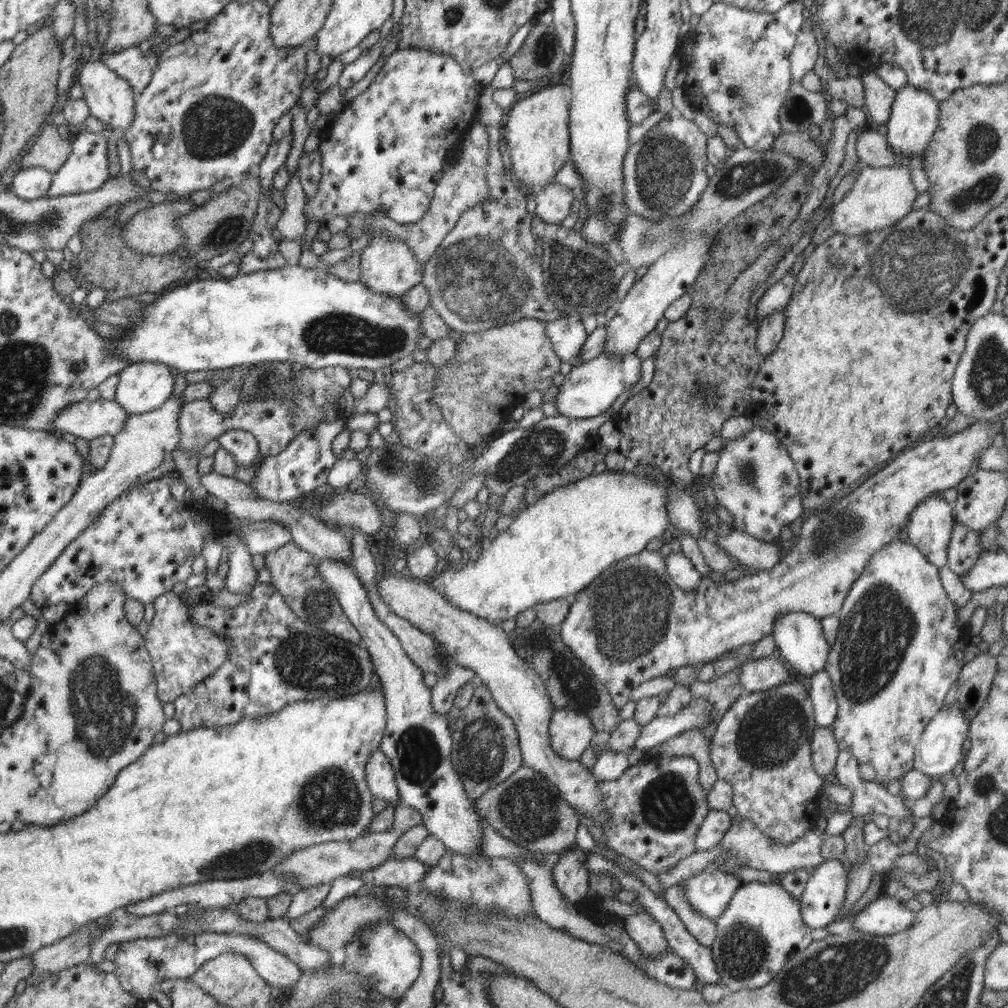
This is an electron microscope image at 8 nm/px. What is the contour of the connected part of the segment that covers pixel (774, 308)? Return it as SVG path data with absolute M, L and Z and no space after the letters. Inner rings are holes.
M787 273L780 282L772 284L772 286L766 290L756 305L755 317L759 323L765 316L785 310L793 293L795 278L795 276Z

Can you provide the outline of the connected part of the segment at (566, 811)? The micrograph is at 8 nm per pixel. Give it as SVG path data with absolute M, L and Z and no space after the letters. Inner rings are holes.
M524 764L504 782L473 799L472 803L479 816L483 816L496 832L520 848L540 853L561 852L576 843L579 818L575 810L568 806L552 782Z

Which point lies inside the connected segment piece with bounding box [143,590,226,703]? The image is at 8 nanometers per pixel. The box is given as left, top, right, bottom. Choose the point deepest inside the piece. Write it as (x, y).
(182, 654)

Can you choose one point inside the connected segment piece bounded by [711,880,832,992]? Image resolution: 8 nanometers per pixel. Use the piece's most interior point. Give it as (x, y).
(761, 928)

